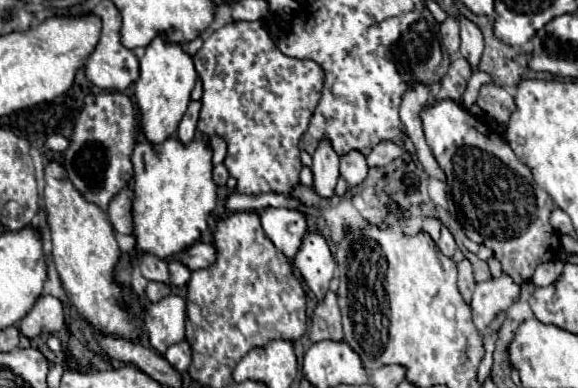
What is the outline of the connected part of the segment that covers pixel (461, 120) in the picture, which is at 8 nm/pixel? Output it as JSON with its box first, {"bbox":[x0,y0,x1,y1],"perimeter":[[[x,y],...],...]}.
{"bbox":[422,100,560,286],"perimeter":[[[450,100],[434,102],[424,108],[422,124],[426,142],[446,174],[454,218],[462,224],[466,236],[488,246],[502,264],[502,272],[522,286],[532,278],[538,264],[556,258],[560,252],[560,238],[550,224],[552,198],[536,186],[530,168],[516,158],[508,142],[486,122],[468,114],[464,106]]]}

